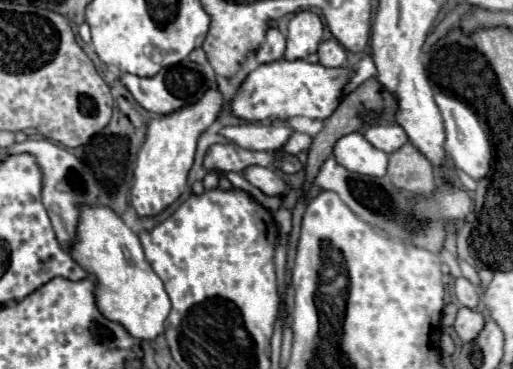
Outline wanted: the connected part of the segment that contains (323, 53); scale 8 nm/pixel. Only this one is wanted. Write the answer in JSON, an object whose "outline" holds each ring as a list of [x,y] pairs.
{"outline":[[[322,41],[318,47],[318,57],[320,65],[324,67],[344,67],[346,65],[346,49],[336,41]]]}

